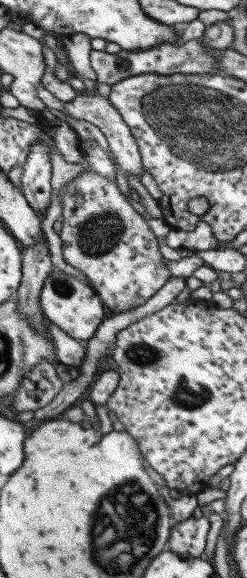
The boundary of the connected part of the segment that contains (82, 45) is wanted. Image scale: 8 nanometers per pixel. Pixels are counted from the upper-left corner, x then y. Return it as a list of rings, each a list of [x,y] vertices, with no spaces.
[[[72,33],[63,37],[63,45],[75,75],[81,79],[94,81],[97,75],[91,66],[90,52],[93,49],[90,46],[90,40],[91,37],[85,33]]]

